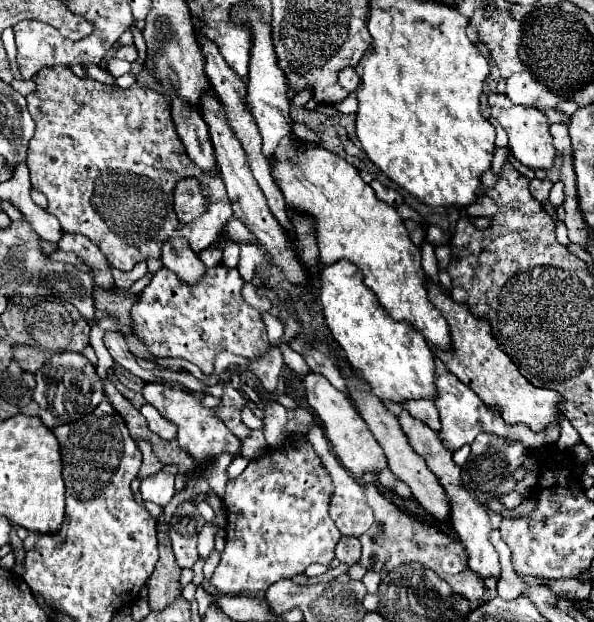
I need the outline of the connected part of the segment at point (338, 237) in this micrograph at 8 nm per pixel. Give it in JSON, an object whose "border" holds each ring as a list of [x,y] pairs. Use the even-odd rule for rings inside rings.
{"border":[[[283,139],[281,145],[277,147],[277,155],[275,155],[271,173],[273,173],[275,183],[279,185],[279,189],[285,195],[287,207],[315,217],[317,243],[319,243],[319,255],[321,255],[323,265],[335,263],[339,259],[347,259],[347,261],[355,263],[359,267],[359,271],[363,273],[363,283],[379,297],[379,303],[389,311],[389,315],[395,321],[411,323],[425,337],[425,341],[431,349],[441,349],[441,351],[453,349],[451,331],[447,327],[447,321],[429,303],[429,295],[427,295],[429,281],[421,267],[419,247],[409,239],[409,233],[403,225],[403,219],[397,215],[397,211],[391,205],[387,205],[375,197],[373,189],[369,185],[365,185],[365,181],[359,179],[359,171],[353,165],[349,165],[339,155],[335,155],[323,147],[317,147],[313,143],[299,145],[299,143],[293,143],[291,139]]]}

